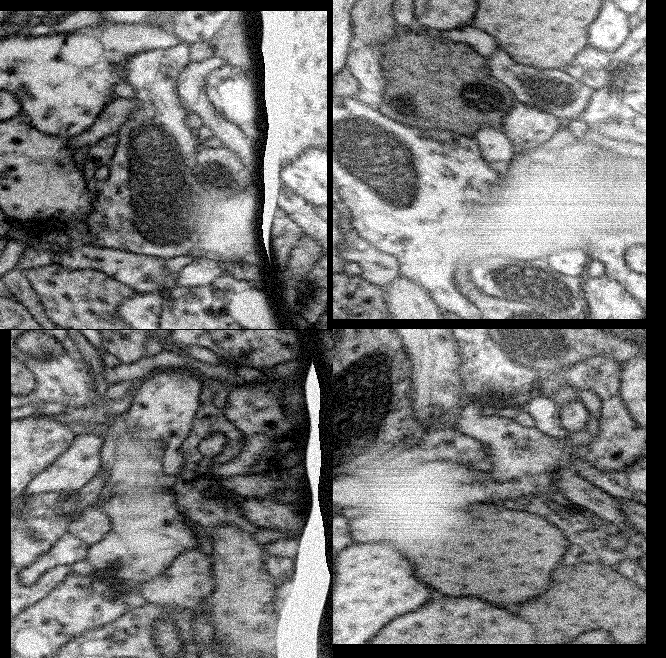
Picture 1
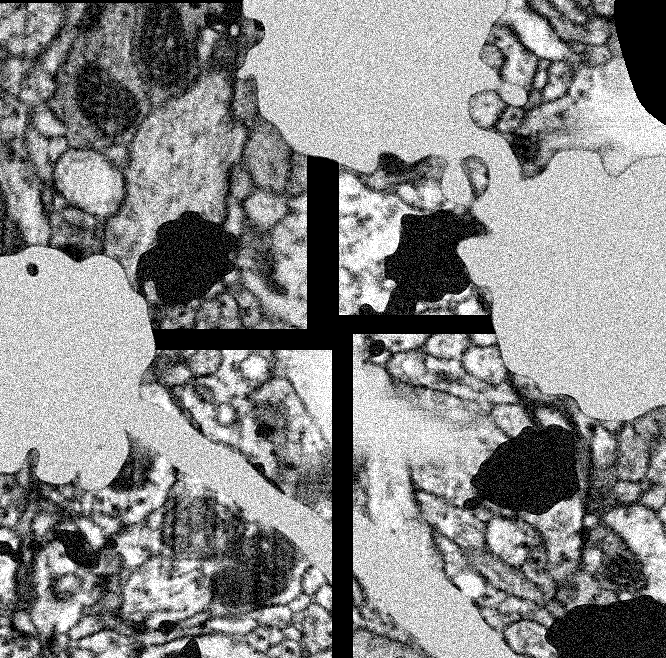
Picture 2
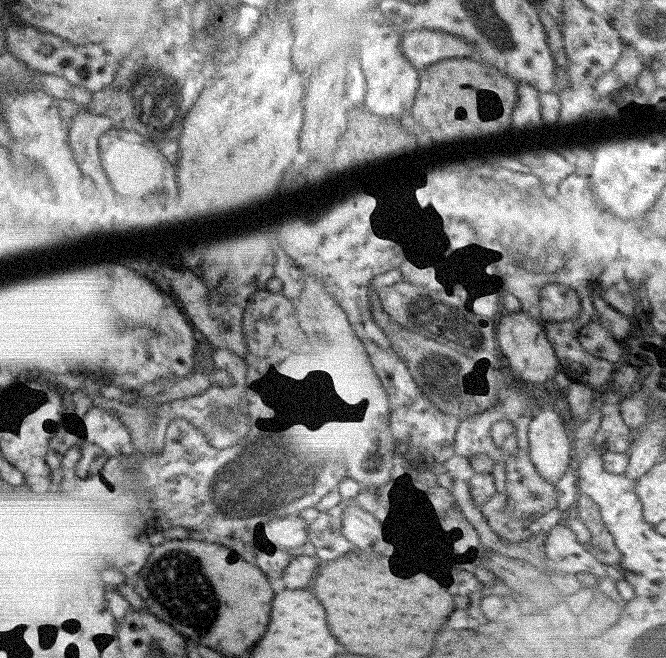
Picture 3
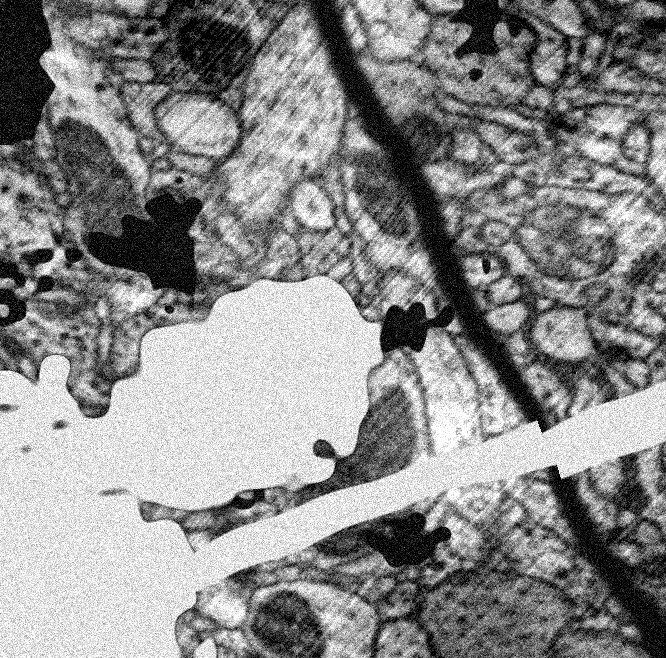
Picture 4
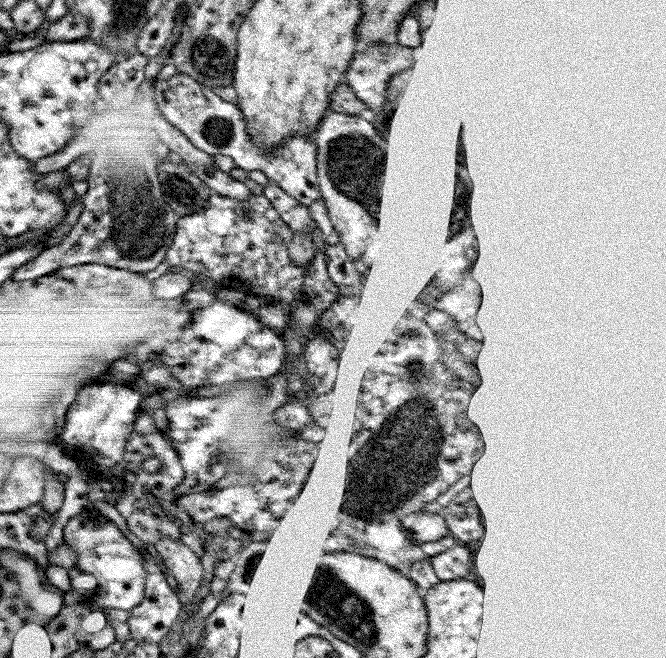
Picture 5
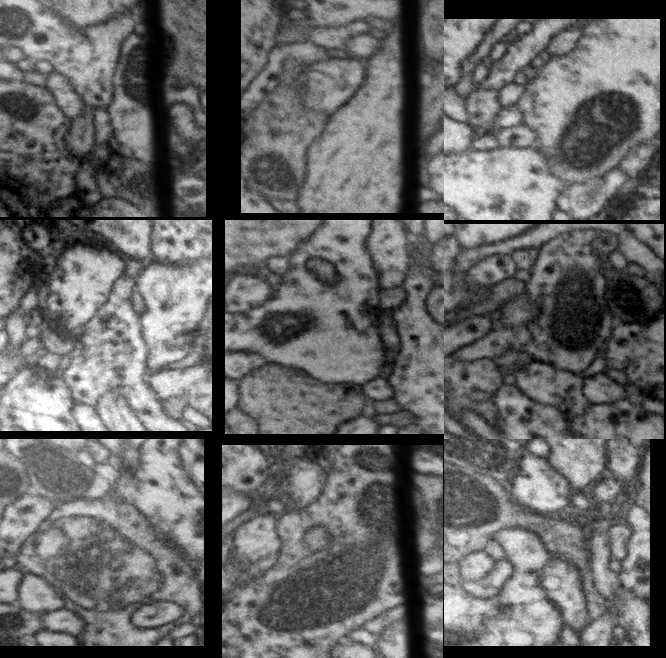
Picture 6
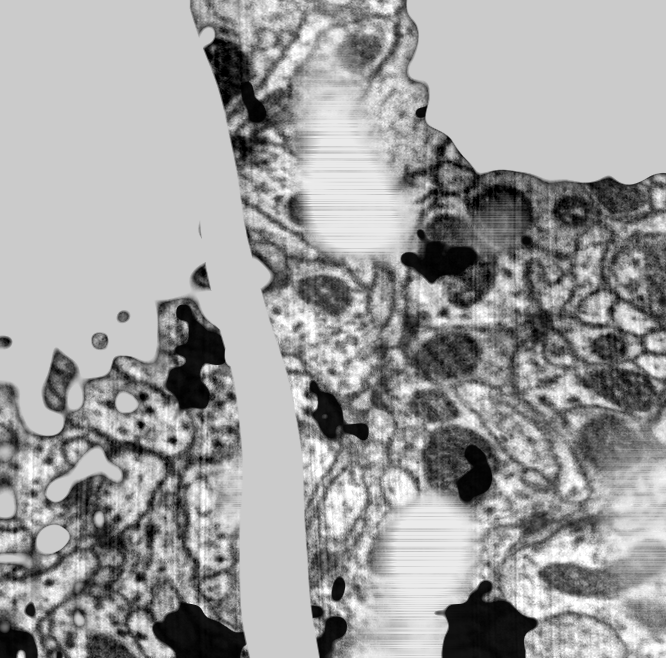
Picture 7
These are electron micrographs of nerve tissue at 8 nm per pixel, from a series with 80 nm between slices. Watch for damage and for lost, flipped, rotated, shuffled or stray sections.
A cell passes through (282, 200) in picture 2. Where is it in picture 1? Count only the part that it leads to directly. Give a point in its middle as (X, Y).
(364, 67)

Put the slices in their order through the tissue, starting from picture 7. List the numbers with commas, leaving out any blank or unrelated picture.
7, 6, 5, 1, 3, 4, 2

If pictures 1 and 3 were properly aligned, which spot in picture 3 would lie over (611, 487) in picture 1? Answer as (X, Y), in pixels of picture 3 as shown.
(503, 552)

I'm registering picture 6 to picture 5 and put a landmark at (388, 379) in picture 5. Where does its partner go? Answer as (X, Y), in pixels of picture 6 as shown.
(349, 503)

